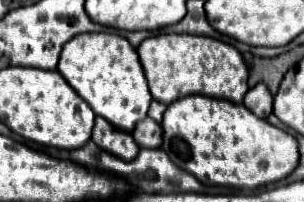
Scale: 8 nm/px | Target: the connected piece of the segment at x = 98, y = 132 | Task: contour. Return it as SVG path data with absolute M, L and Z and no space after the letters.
M95 118L91 140L101 150L113 156L121 156L121 160L135 160L139 154L139 146L133 140L133 136L129 132L121 132L119 128L113 128L113 124L109 124L103 118Z

